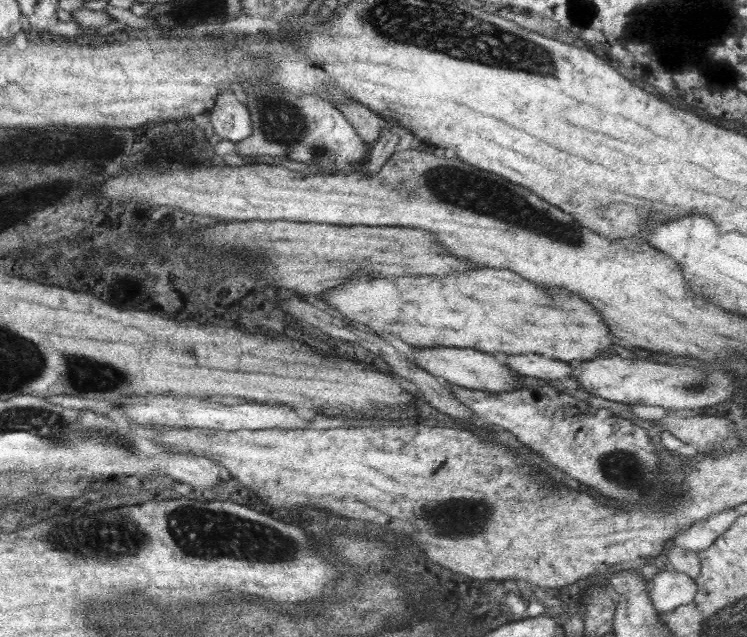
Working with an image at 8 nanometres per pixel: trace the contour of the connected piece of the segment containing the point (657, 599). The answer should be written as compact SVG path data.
M666 564L654 576L651 584L649 597L659 614L690 604L697 593L697 584L693 578Z

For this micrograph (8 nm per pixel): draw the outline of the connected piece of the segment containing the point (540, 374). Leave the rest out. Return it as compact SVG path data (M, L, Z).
M536 354L506 356L506 364L521 376L533 376L534 378L551 379L557 382L574 374L572 366L568 366L564 362L548 360L544 356L536 356Z

